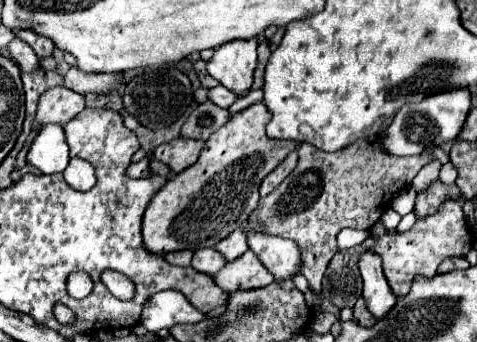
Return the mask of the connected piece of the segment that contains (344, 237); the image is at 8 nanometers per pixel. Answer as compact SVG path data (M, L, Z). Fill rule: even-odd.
M345 228L345 230L339 232L337 242L339 242L341 250L347 250L347 248L363 244L367 238L369 238L369 232L365 232L365 230L349 230L349 228Z

